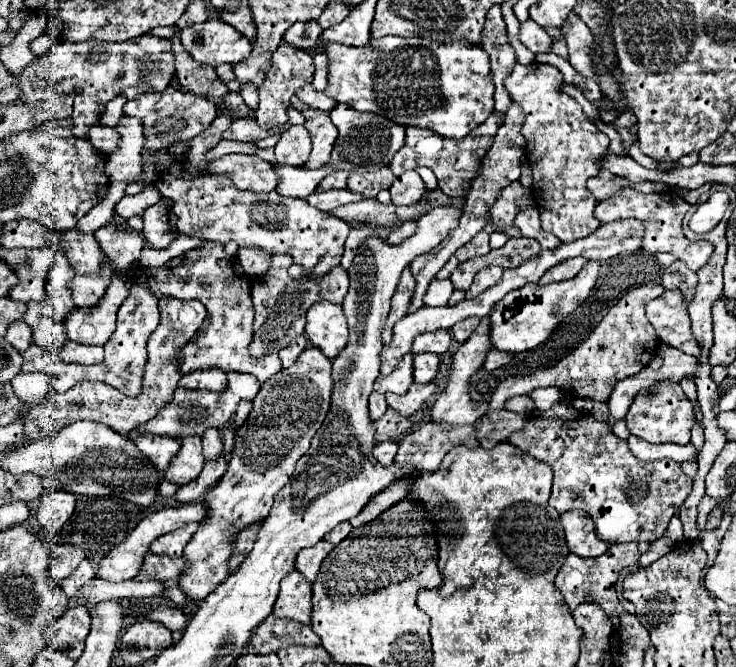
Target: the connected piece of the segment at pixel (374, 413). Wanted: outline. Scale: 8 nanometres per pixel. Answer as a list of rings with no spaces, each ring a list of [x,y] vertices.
[[[372,391],[372,395],[370,395],[370,419],[372,419],[372,421],[380,419],[380,417],[384,415],[384,411],[386,411],[384,395],[382,395],[382,393]]]

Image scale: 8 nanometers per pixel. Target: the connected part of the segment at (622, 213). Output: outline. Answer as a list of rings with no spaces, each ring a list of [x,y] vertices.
[[[626,187],[618,195],[598,203],[596,211],[594,211],[594,217],[598,221],[602,221],[602,223],[628,219],[628,217],[642,219],[646,223],[642,249],[646,253],[650,253],[650,255],[654,255],[654,253],[672,253],[676,259],[684,261],[692,271],[698,271],[700,267],[704,267],[704,263],[708,261],[708,257],[714,251],[714,247],[708,241],[690,241],[690,239],[684,237],[682,219],[684,219],[688,209],[690,209],[690,203],[686,203],[676,193],[650,193],[650,195],[644,195],[644,193],[638,193],[638,191],[630,189],[630,187]]]

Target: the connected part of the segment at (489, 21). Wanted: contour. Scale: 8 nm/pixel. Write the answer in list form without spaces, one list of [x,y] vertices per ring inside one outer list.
[[[500,5],[492,7],[486,15],[484,33],[482,33],[482,49],[490,55],[490,63],[492,63],[492,75],[496,83],[496,91],[494,91],[496,111],[506,113],[512,101],[508,97],[508,91],[504,89],[504,77],[510,75],[516,63],[516,55],[514,55],[514,49],[508,45],[506,25],[502,19]]]

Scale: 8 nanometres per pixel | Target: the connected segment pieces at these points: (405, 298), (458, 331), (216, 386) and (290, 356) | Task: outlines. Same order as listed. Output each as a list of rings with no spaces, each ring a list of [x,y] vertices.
[[[406,269],[400,277],[400,283],[396,287],[396,293],[392,297],[392,309],[390,309],[390,315],[386,319],[386,327],[382,331],[382,341],[384,343],[390,343],[392,339],[392,327],[396,321],[400,321],[406,311],[408,311],[408,305],[412,301],[412,293],[414,293],[414,277],[410,273],[410,269]]]
[[[478,317],[464,319],[464,321],[456,323],[456,325],[452,327],[452,335],[456,337],[456,341],[458,341],[458,343],[464,343],[464,341],[466,341],[466,339],[472,335],[472,331],[474,331],[476,323],[478,323]]]
[[[204,369],[204,371],[192,371],[188,375],[182,375],[180,387],[198,387],[198,389],[208,389],[214,393],[226,391],[226,373],[220,369]]]
[[[300,335],[300,337],[296,337],[288,347],[284,347],[284,349],[280,351],[280,361],[282,361],[282,365],[284,365],[284,367],[290,367],[304,349],[306,349],[306,337]]]

